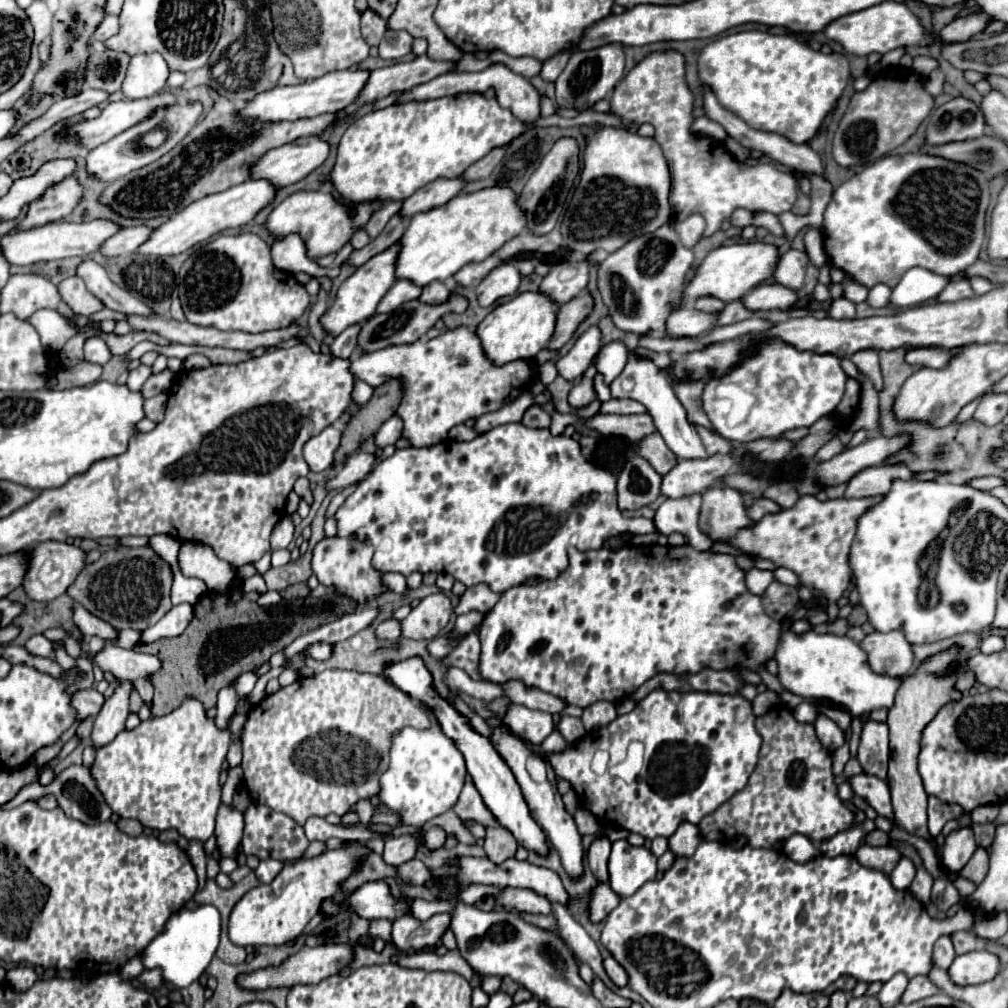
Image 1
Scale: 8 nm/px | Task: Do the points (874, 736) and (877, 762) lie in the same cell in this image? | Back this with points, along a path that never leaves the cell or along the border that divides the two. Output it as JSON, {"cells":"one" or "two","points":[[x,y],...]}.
{"cells":"one","points":[[875,749]]}

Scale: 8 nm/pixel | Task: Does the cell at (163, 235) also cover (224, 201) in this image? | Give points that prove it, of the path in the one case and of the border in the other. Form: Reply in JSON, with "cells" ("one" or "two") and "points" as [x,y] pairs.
{"cells":"one","points":[[196,218]]}

